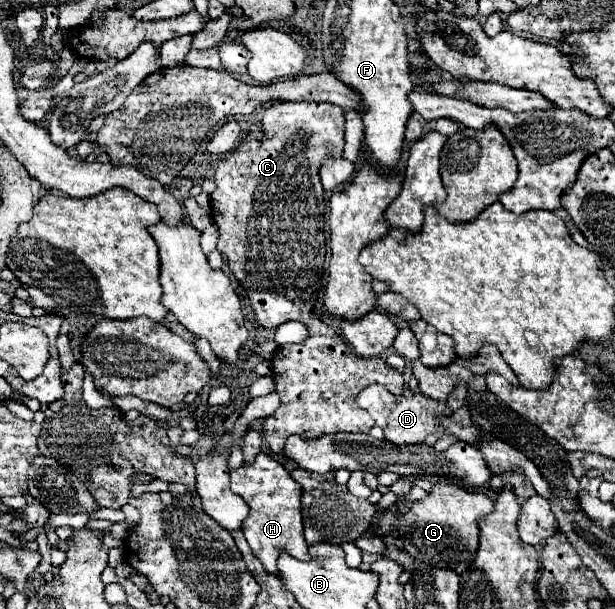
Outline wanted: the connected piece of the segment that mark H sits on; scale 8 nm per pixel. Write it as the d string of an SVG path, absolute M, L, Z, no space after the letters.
M259 453L251 465L241 465L231 471L231 491L241 495L251 509L243 521L243 533L267 573L279 575L277 559L281 553L289 553L299 561L309 559L309 545L301 523L301 487L279 461L267 453Z

